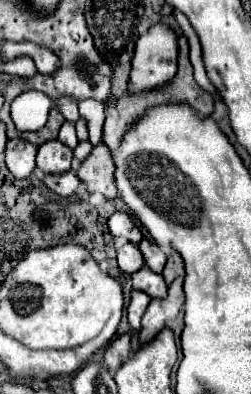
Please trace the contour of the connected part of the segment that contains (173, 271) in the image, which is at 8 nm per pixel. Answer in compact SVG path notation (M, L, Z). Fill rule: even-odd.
M172 252L172 254L170 254L170 258L168 258L166 266L164 266L162 276L164 276L166 284L172 284L172 282L174 282L174 278L184 276L184 264L182 264L182 258L180 258L180 254L178 254L178 252Z

